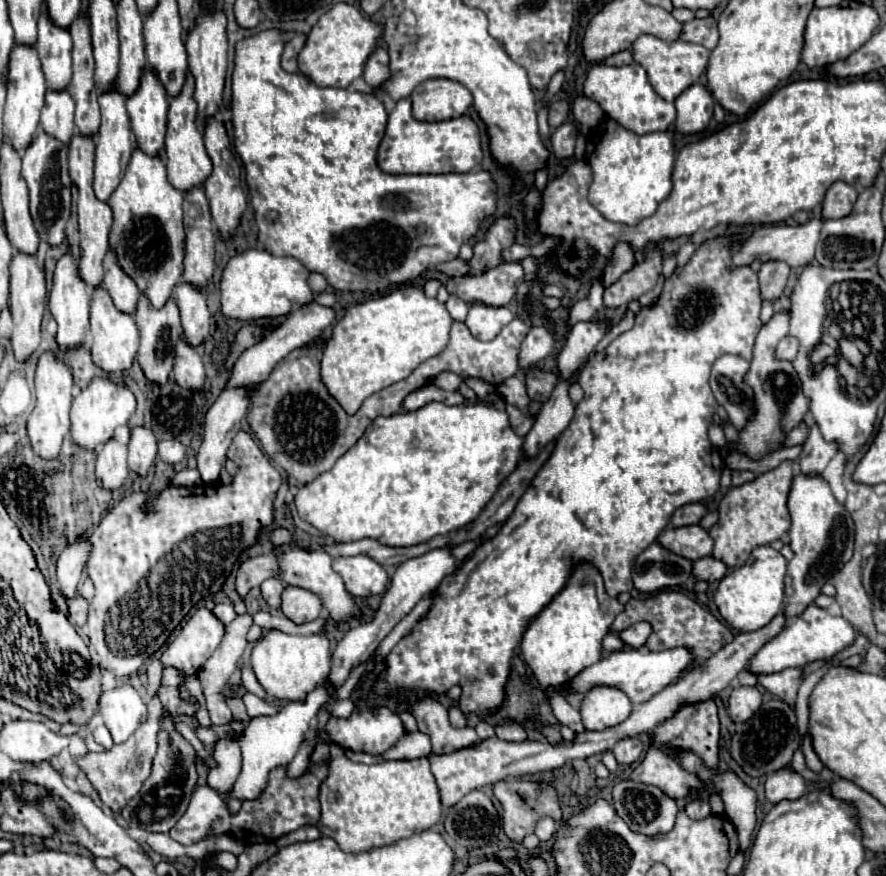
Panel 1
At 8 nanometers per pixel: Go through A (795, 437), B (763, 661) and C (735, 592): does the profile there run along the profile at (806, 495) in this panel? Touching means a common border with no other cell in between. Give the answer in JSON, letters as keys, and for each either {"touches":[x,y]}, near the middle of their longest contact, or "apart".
{"A":"apart","B":{"touches":[802,611]},"C":{"touches":[784,585]}}

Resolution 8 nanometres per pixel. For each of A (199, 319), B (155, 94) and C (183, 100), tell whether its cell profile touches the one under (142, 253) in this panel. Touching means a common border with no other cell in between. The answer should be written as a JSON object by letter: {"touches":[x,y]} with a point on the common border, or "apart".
{"A":{"touches":[174,287]},"B":{"touches":[146,153]},"C":{"touches":[167,178]}}

